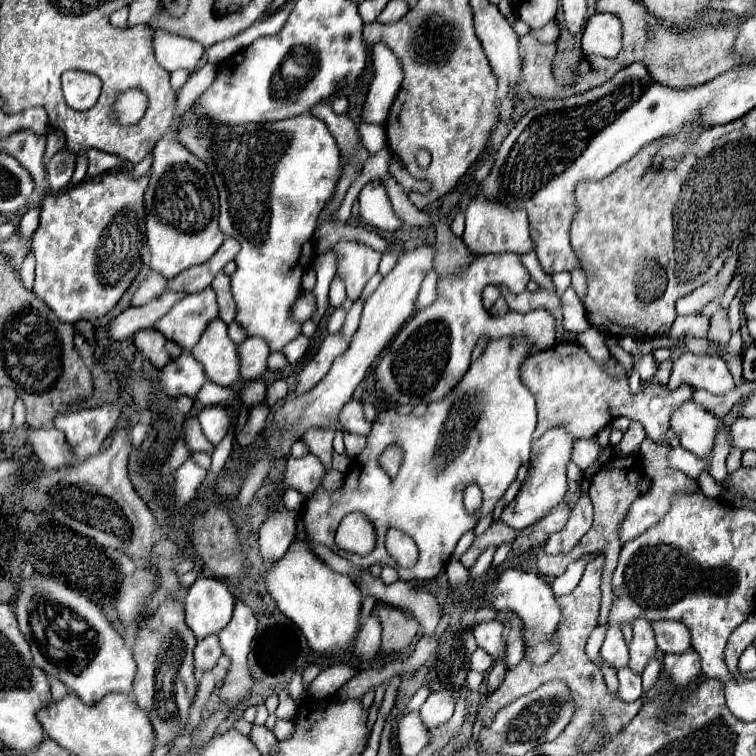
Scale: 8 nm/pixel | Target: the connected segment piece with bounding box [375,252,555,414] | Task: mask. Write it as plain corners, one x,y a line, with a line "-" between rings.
481,254
471,260
459,274
441,276
437,282
437,300
415,312
405,326
397,332
387,346
385,356
375,368
375,390
379,394
377,414
385,410
385,404
429,404
445,396
469,368
471,350
479,336
531,336
537,350
551,348
555,344
555,316
549,310
529,310
527,314
508,311
505,316
489,316
481,304
481,290
485,284
503,284
509,292
523,292
529,282
529,272
521,264
519,254

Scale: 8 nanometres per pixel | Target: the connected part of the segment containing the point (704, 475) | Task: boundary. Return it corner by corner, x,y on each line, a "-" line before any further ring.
703,470
703,472
701,472
701,476
699,476
699,486
701,486
703,494
705,494
705,496
709,496
709,498
719,496
719,494
721,494
721,490
723,490
723,488
719,488
719,484
711,478
709,470

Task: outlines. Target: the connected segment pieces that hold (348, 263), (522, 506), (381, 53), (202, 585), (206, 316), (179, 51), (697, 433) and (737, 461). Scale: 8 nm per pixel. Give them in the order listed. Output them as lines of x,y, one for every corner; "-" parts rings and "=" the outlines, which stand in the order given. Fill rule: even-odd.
339,240
331,250
337,258
337,276
347,286
347,296
357,300
367,280
377,274
381,252
357,240
=
563,426
549,428
539,440
533,442
531,462
529,462
529,476
523,482
523,486
521,486
519,494
515,496
513,504
509,504
503,510
501,520
505,524
509,524
515,530
529,528
565,500
565,494
567,494
567,464
571,462
573,442
575,442
575,438
=
385,42
375,44
371,58
375,76
371,80
367,100
363,104
363,120
383,124
403,82
403,68
=
197,578
185,598
185,622
201,640
223,630
233,616
235,598
217,578
=
209,286
179,300
163,318
153,324
153,330
179,344
183,350
191,350
213,318
217,318
217,300
215,290
=
155,32
153,46
155,46
157,62
169,72
183,68
189,74
193,74
203,56
201,44
193,40
185,40
181,36
169,36
167,32
=
693,400
677,408
671,418
671,428
679,434
681,446
707,462
711,462
715,436
721,426
723,422
717,416
701,410
=
729,446
729,456
727,456
727,472
735,472
741,466
741,448

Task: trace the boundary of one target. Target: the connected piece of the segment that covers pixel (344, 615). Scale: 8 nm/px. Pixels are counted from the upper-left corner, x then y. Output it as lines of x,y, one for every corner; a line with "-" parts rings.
295,540
287,556
273,564
273,568
267,566
265,586
279,610
299,626
315,654
333,658
343,654
357,638
361,630
363,594
349,576
337,574
327,564
323,564
303,540

